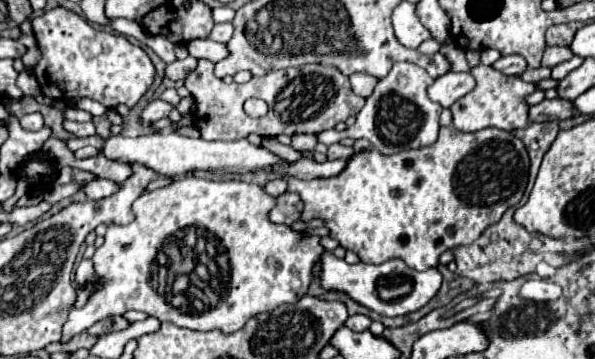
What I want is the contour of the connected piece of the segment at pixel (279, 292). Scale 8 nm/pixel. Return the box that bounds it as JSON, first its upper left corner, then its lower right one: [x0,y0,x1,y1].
[61,171,323,343]

